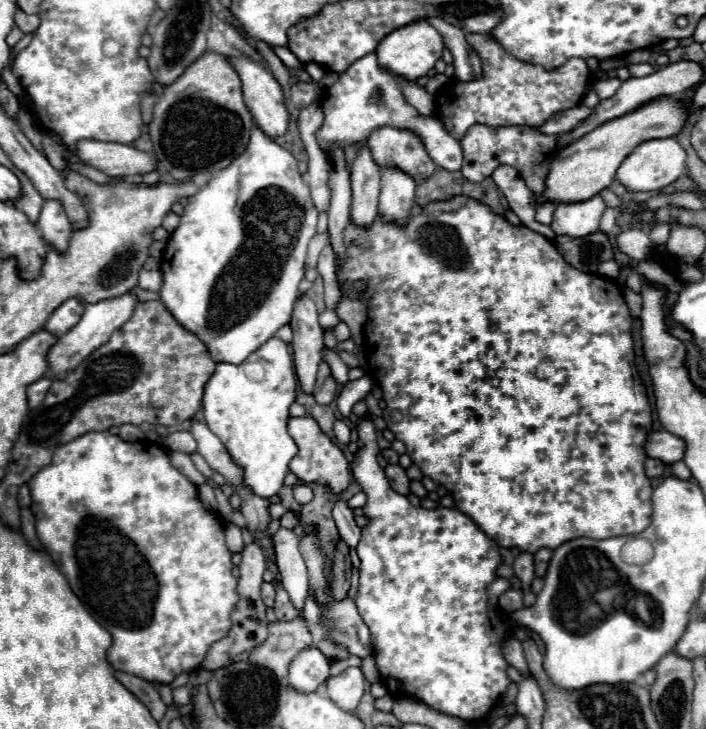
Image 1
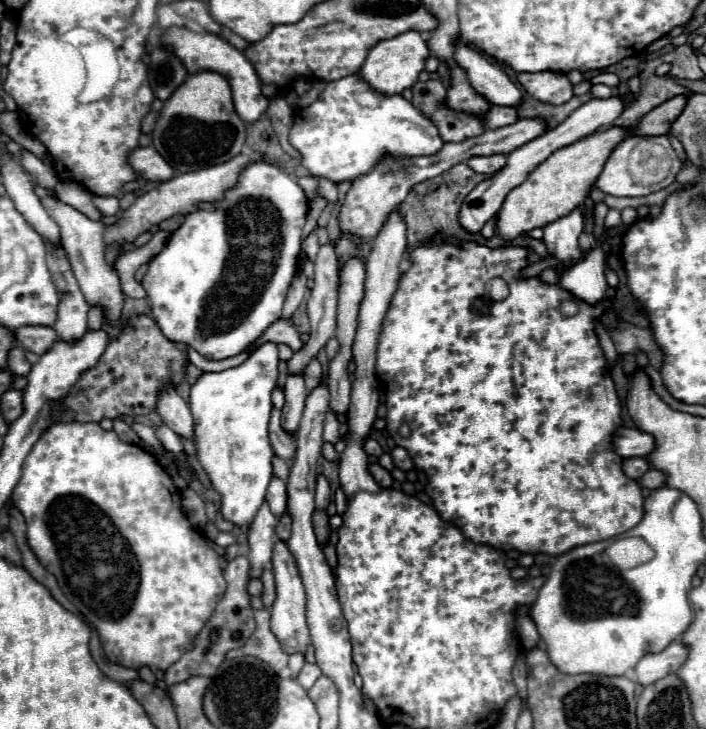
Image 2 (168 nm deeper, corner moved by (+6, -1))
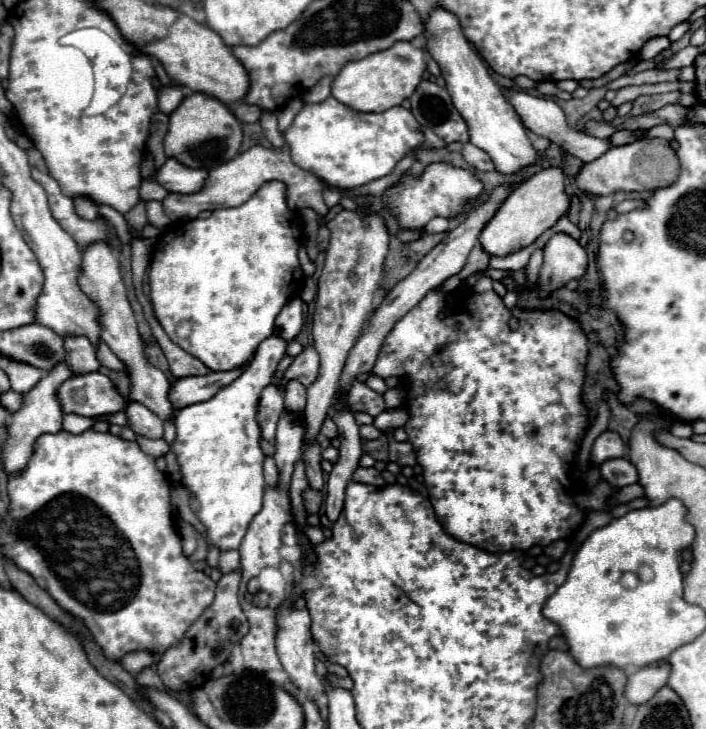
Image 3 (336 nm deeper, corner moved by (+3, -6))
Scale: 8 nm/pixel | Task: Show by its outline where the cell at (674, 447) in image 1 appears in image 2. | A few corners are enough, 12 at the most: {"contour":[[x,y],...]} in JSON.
{"contour":[[621,427],[613,435],[617,455],[647,457],[655,441],[639,429]]}

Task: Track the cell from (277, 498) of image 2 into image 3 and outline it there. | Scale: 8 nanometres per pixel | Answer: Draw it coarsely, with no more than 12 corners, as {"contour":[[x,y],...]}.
{"contour":[[272,458],[264,462],[264,480],[268,488],[278,488],[278,468]]}

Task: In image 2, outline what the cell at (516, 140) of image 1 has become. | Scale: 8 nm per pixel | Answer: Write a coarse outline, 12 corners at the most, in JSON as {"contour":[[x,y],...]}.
{"contour":[[439,79],[417,81],[411,103],[437,125],[443,141],[485,131],[477,117],[445,105]]}

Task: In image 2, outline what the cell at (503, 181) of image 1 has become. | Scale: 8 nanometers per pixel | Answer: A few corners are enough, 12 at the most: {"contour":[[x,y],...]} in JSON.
{"contour":[[477,155],[467,165],[477,173],[495,175],[505,155]]}

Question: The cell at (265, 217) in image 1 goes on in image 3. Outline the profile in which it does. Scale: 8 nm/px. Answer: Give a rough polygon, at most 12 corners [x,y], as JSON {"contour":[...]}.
{"contour":[[286,184],[176,224],[150,300],[210,370],[304,284]]}

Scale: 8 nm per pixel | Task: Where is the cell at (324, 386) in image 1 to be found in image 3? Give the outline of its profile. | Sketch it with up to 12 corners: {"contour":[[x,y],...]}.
{"contour":[[314,346],[302,354],[284,372],[288,380],[300,380],[310,386],[318,378]]}

